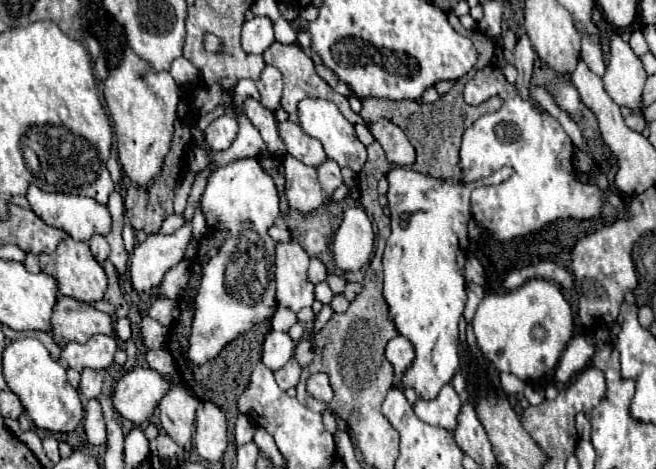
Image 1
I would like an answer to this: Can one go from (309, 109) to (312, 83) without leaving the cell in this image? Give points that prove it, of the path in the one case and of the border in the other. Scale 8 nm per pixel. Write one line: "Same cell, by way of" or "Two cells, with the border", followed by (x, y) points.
Two cells, with the border (297, 114), (299, 103), (303, 99), (323, 98), (324, 100), (334, 102), (340, 114), (354, 125)

